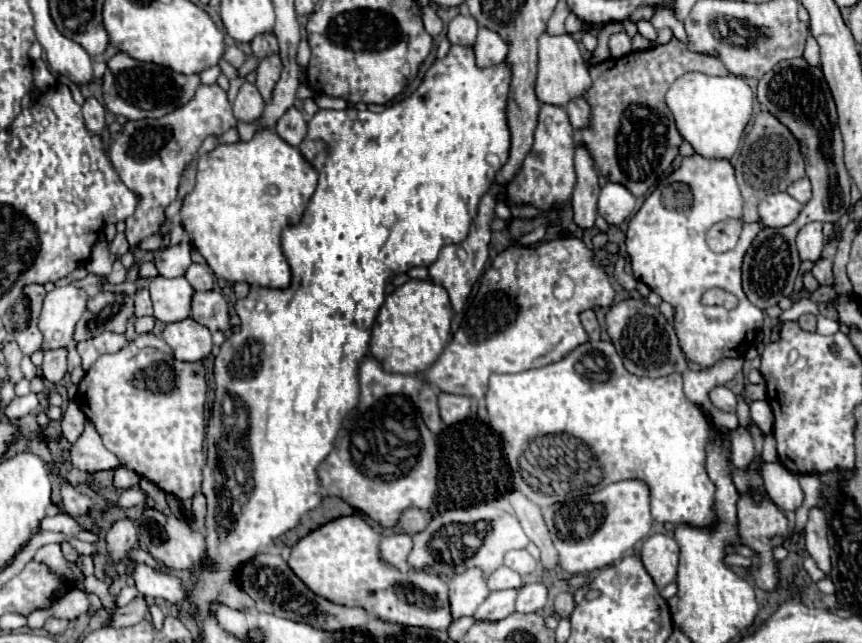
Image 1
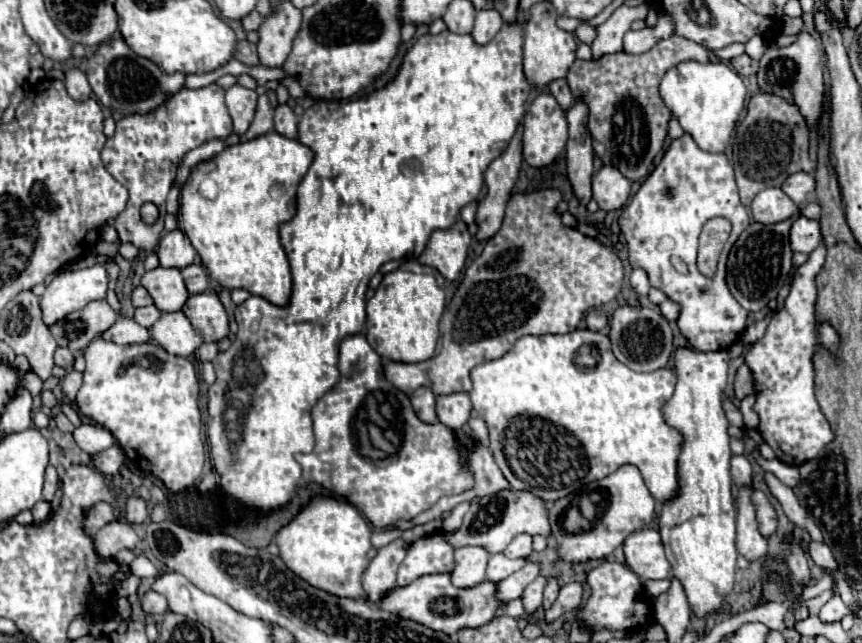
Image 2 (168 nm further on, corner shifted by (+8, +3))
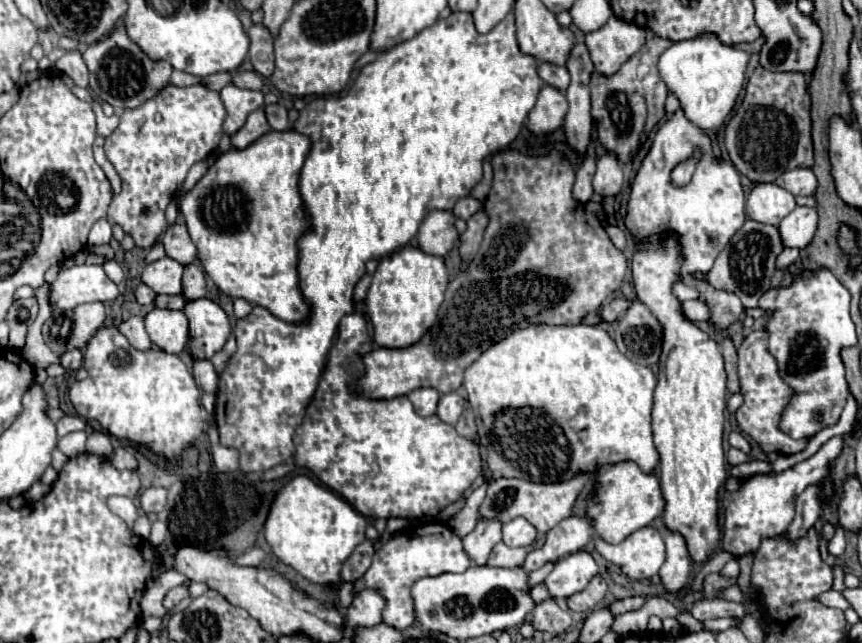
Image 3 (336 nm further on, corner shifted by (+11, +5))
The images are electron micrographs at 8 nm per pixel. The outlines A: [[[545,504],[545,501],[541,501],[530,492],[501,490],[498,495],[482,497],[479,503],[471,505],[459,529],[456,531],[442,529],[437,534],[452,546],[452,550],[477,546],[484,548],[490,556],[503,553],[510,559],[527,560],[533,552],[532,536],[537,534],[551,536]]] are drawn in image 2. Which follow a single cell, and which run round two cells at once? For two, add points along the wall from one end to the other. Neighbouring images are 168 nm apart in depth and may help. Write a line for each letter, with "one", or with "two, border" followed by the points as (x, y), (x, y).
A: two, border (531, 536), (526, 533), (517, 535), (505, 547), (503, 552)

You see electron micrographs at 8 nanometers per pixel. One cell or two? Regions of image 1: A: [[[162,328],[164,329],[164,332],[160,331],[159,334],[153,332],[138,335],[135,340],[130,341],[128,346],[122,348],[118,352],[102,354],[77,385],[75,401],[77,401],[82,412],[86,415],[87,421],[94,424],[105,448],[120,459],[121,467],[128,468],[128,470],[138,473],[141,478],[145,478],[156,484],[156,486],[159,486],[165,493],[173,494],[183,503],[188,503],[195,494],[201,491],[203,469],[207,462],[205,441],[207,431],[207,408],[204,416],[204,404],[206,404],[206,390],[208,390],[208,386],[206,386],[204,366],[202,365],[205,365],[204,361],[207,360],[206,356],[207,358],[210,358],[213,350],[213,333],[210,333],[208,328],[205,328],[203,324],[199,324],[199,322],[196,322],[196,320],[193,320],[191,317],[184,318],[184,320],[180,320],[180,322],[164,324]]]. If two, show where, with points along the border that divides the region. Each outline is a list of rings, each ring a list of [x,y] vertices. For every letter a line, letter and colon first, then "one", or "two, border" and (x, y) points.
A: two, border (159, 333), (177, 360), (203, 361)

